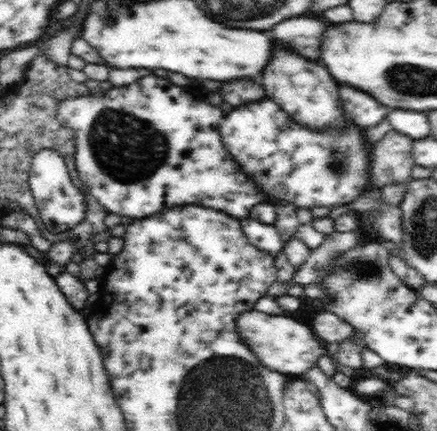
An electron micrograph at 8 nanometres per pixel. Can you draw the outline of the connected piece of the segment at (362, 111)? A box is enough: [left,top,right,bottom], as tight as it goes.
[338,83,388,129]

